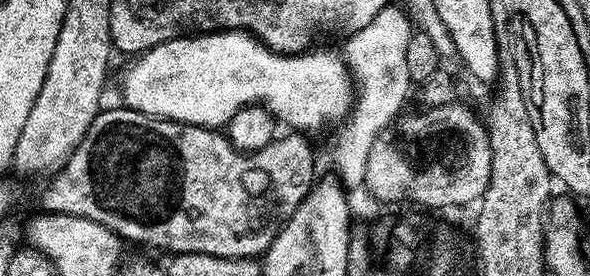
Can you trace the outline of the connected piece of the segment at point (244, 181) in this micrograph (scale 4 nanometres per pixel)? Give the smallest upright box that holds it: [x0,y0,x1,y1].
[42,105,316,259]

